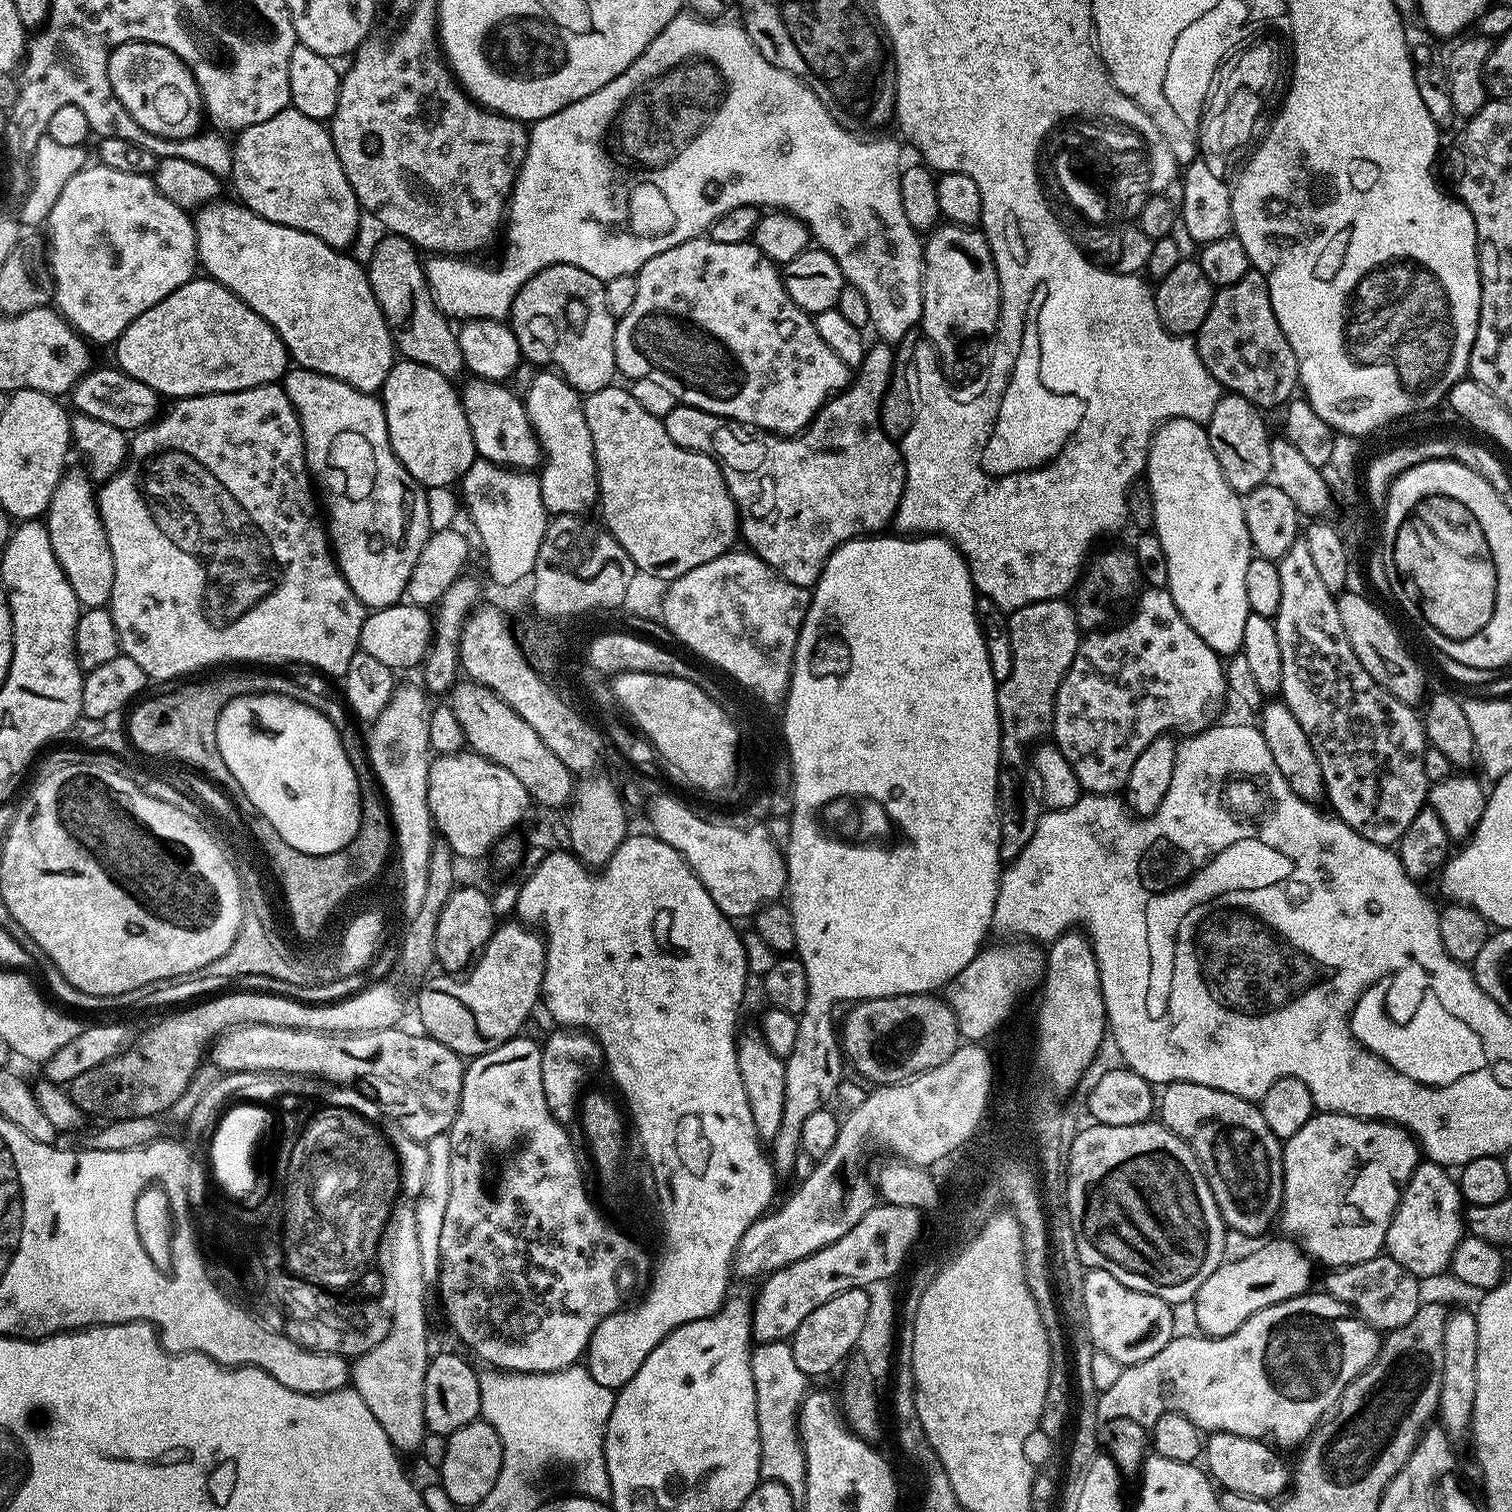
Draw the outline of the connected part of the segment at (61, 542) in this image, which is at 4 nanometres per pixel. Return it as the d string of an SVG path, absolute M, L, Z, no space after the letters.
M69 467L61 476L50 498L50 506L46 513L46 527L50 534L50 546L54 546L54 558L58 558L70 582L70 590L74 590L78 602L85 609L103 608L111 601L114 590L114 558L110 554L110 542L106 538L106 530L100 517L100 506L93 481L89 480L87 472L79 467L76 468Z

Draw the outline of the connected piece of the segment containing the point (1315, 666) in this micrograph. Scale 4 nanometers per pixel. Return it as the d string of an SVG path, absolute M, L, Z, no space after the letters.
M1297 538L1290 546L1290 550L1286 550L1286 554L1280 557L1278 579L1279 585L1282 586L1282 596L1278 601L1274 623L1278 634L1278 646L1282 650L1282 682L1279 695L1282 697L1284 705L1294 714L1294 718L1298 718L1298 726L1302 726L1302 730L1306 730L1306 738L1310 738L1310 746L1314 746L1314 754L1318 754L1318 766L1322 766L1322 778L1324 779L1324 796L1332 803L1333 810L1331 809L1331 811L1362 838L1385 846L1399 845L1402 834L1406 834L1406 826L1410 826L1410 822L1414 822L1414 814L1418 814L1418 810L1425 807L1428 799L1430 781L1426 778L1424 769L1426 747L1424 721L1413 705L1402 703L1398 698L1391 696L1382 686L1378 686L1378 682L1374 682L1374 678L1370 678L1370 674L1366 674L1362 662L1358 662L1358 658L1342 630L1342 618L1338 618L1336 596L1330 590L1326 590L1326 586L1322 583L1322 577L1318 575L1318 570L1314 567L1314 558L1310 555L1307 539Z

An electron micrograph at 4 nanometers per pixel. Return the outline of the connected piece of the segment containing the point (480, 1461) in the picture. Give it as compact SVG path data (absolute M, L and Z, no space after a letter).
M477 1418L448 1437L446 1458L438 1469L438 1476L440 1476L438 1480L448 1497L461 1510L467 1510L470 1506L482 1502L482 1498L490 1494L494 1482L498 1482L503 1461L504 1447L494 1426L490 1426L482 1418Z

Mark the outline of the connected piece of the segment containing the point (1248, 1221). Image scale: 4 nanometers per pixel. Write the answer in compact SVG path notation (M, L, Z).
M1175 1080L1172 1084L1163 1085L1162 1091L1159 1093L1158 1120L1164 1127L1169 1128L1175 1136L1181 1136L1192 1148L1192 1153L1196 1155L1196 1161L1200 1163L1200 1168L1204 1171L1206 1182L1214 1194L1214 1202L1218 1206L1220 1217L1224 1219L1225 1225L1227 1225L1231 1231L1233 1228L1234 1231L1241 1232L1244 1236L1260 1236L1267 1230L1268 1223L1270 1223L1271 1220L1273 1223L1273 1221L1279 1217L1282 1190L1284 1189L1284 1149L1282 1147L1282 1141L1272 1133L1270 1126L1266 1126L1266 1118L1253 1101L1243 1100L1241 1096L1235 1096L1234 1094L1223 1092L1210 1086L1202 1086L1201 1084L1186 1082L1185 1080Z

